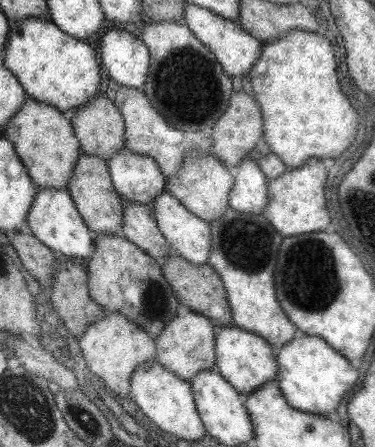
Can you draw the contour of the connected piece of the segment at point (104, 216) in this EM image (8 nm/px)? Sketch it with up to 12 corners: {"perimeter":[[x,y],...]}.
{"perimeter":[[81,153],[66,189],[91,231],[119,235],[123,207],[105,162]]}

